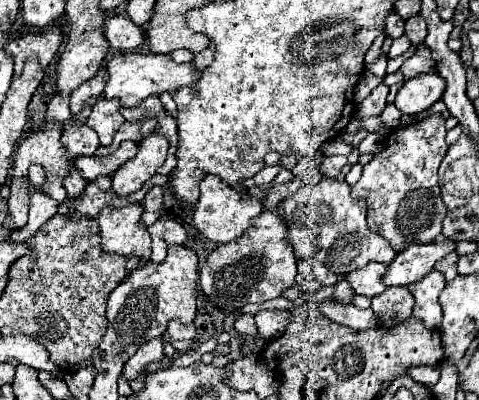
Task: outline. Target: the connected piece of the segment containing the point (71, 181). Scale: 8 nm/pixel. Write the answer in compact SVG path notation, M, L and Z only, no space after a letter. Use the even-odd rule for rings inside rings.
M73 170L73 172L65 178L65 182L63 182L63 186L65 186L65 190L67 190L69 196L79 196L79 194L83 192L85 184L87 184L87 180L83 180L81 172L77 172L77 170Z

